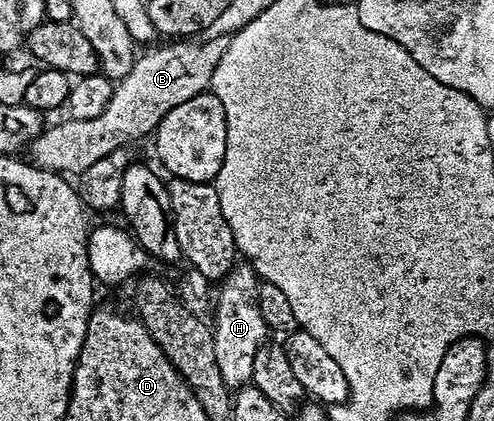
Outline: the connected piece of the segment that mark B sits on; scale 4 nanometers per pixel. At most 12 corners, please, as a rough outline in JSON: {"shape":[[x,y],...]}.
{"shape":[[179,39],[136,58],[95,119],[27,146],[80,175],[206,92],[226,42]]}

